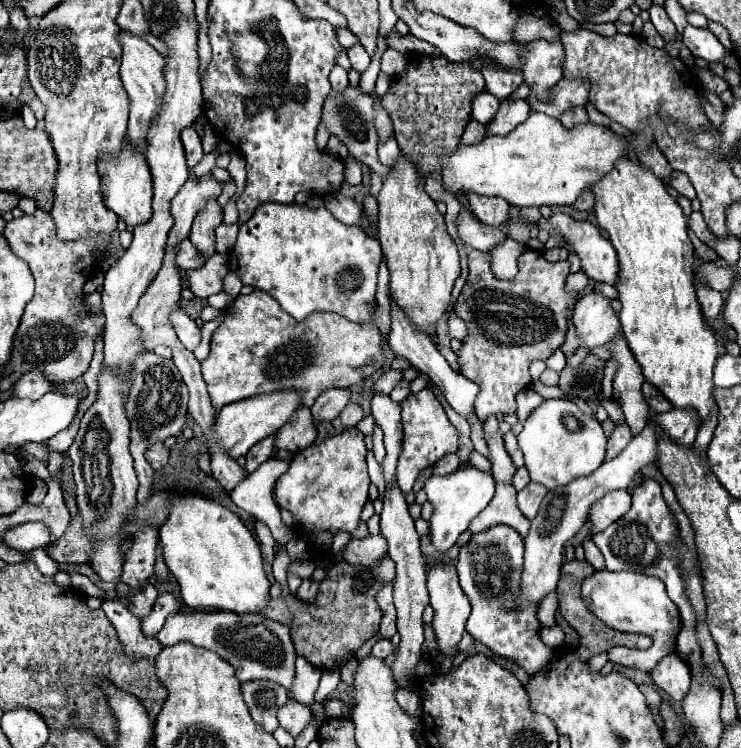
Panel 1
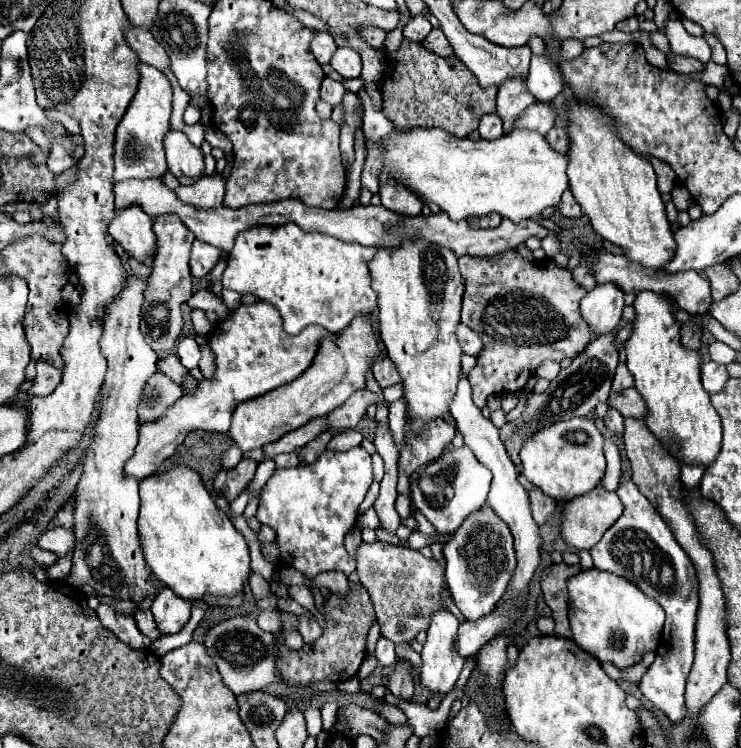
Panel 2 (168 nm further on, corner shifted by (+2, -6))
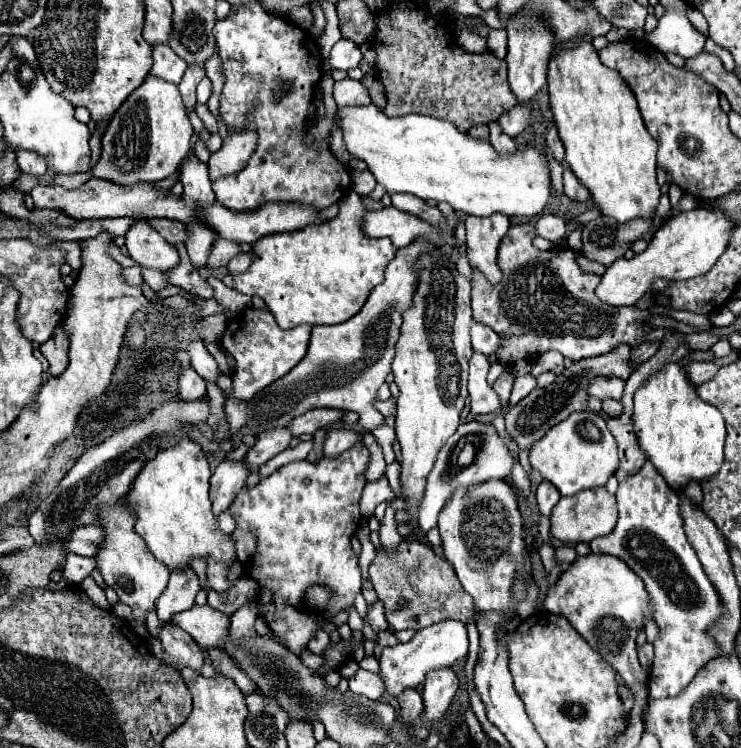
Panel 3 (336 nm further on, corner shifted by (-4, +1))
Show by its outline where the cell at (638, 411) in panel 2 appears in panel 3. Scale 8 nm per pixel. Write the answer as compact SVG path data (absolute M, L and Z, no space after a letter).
M596 377L596 381L592 381L590 385L590 395L598 397L598 399L622 399L626 381L618 379L618 377Z

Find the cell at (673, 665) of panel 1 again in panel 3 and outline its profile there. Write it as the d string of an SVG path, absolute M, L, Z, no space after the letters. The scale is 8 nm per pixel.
M646 461L638 473L620 483L616 499L620 517L614 531L604 537L596 537L590 547L592 553L622 559L644 581L652 599L654 621L660 629L660 635L654 641L656 657L650 671L648 693L654 699L678 697L702 665L716 657L716 645L706 631L722 613L720 597L684 535L678 495L668 487L664 477L656 473L650 461Z

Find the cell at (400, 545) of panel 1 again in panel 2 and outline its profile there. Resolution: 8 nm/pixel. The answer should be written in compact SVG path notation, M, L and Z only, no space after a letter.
M398 662L394 674L388 680L388 688L396 698L410 700L414 694L414 682L410 674L410 664L408 662Z

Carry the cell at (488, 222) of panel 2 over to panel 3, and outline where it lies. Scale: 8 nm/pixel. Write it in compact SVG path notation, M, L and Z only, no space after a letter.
M494 213L492 217L466 217L464 223L470 265L480 269L490 283L500 281L502 271L496 265L496 253L502 237L510 229L508 217Z

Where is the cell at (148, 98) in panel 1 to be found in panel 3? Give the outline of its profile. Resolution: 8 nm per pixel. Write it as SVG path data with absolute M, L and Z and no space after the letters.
M148 75L108 123L102 137L102 155L92 175L118 185L132 185L138 181L156 183L178 171L180 161L192 149L192 135L194 129L182 105L178 87L170 81L160 81L160 77Z

